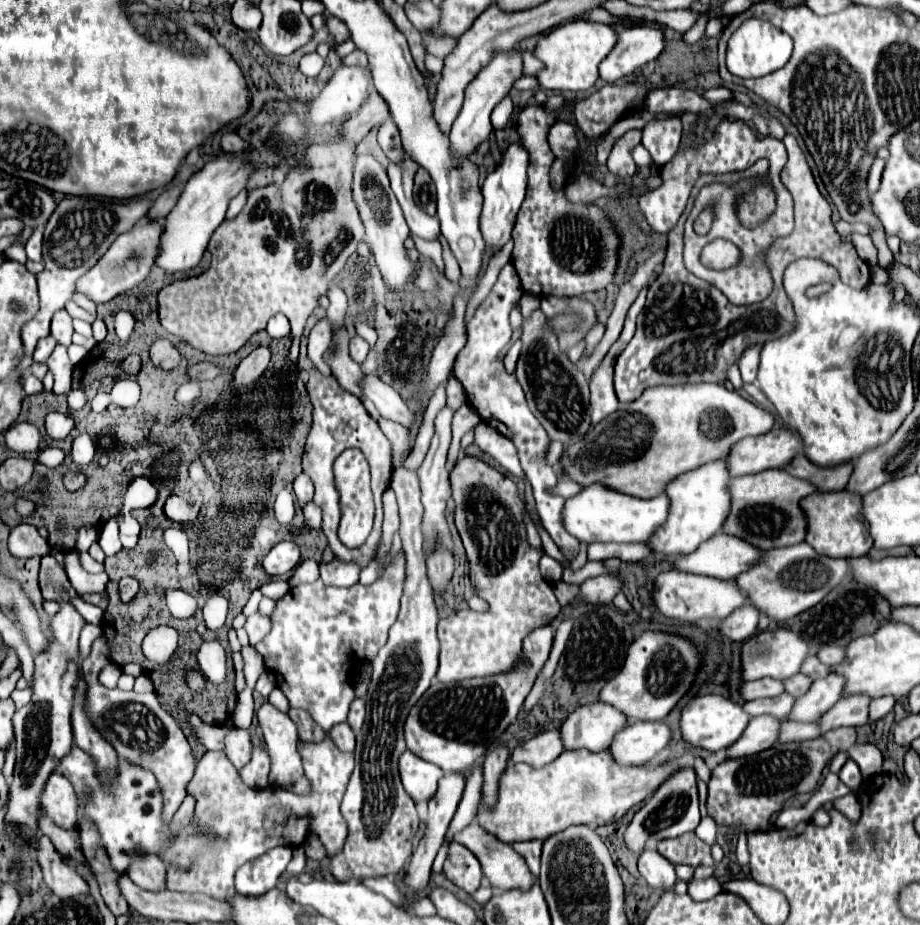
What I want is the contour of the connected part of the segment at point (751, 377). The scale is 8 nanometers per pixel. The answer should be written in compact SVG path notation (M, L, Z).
M748 346L748 350L740 356L740 372L742 372L742 380L744 382L754 382L756 380L756 372L758 372L758 356L760 356L762 346Z

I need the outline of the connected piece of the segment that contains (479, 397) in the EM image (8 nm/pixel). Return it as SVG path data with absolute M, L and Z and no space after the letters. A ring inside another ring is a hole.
M506 264L500 270L500 276L498 276L494 288L490 290L486 300L478 306L472 320L468 322L468 344L456 358L454 376L462 382L466 396L468 396L468 402L472 408L476 408L480 418L484 418L486 424L490 424L492 428L496 428L500 434L508 436L514 442L518 456L520 456L522 470L526 472L526 476L534 488L534 498L536 498L540 520L542 520L544 528L548 530L548 534L552 536L552 540L556 542L556 546L560 548L560 552L566 556L566 560L572 562L578 554L578 540L572 534L568 534L562 524L562 508L564 508L566 500L550 494L550 490L558 482L556 472L546 462L550 438L544 432L542 424L530 412L526 398L524 398L524 390L520 388L520 384L516 380L516 374L508 374L504 368L504 362L500 360L500 350L504 350L504 346L508 346L508 342L512 340L512 326L510 326L508 316L510 316L510 310L514 308L514 302L520 300L520 296L522 296L520 278L516 276L514 266Z

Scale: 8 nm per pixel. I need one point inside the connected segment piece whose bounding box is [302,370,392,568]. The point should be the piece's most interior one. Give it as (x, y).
(340, 420)

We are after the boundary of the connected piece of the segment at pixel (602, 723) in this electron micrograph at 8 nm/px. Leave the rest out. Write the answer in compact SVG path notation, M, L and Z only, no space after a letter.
M604 702L578 706L560 726L566 750L586 748L590 752L608 750L614 734L628 726L628 718Z

